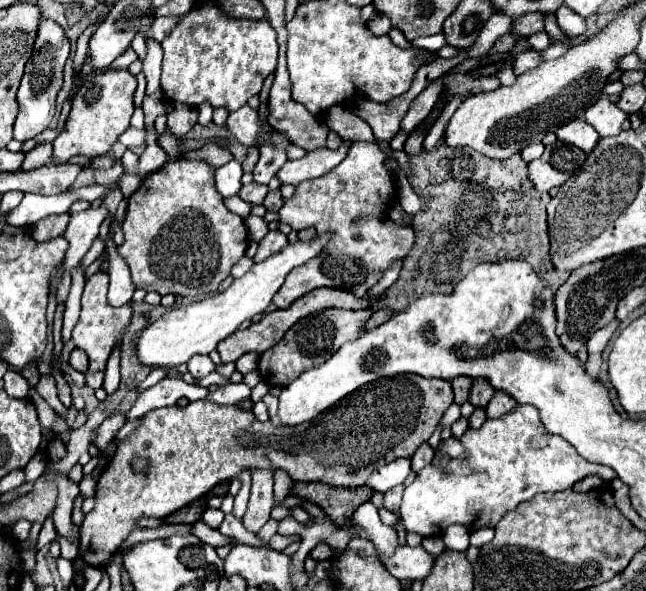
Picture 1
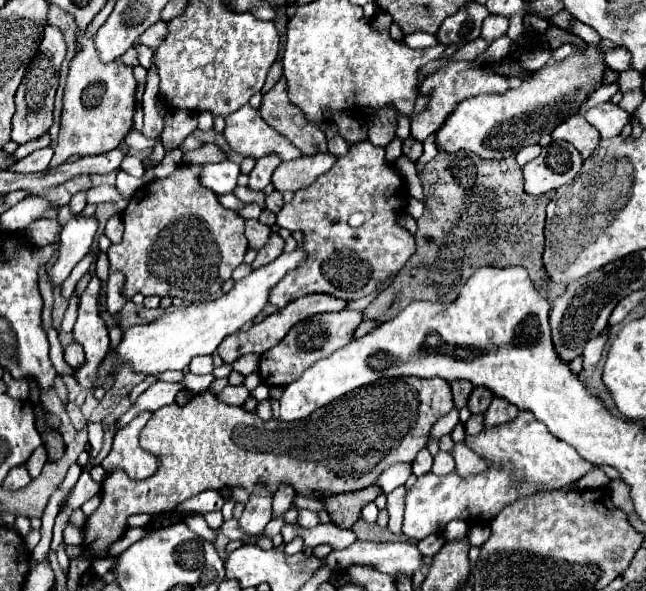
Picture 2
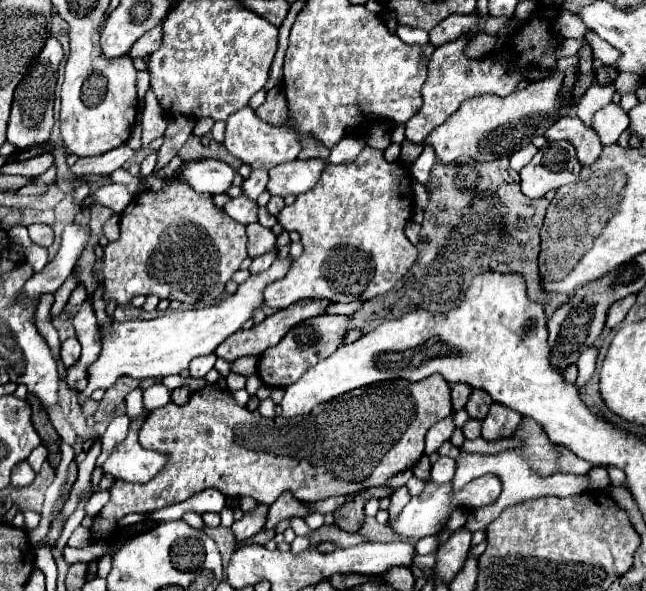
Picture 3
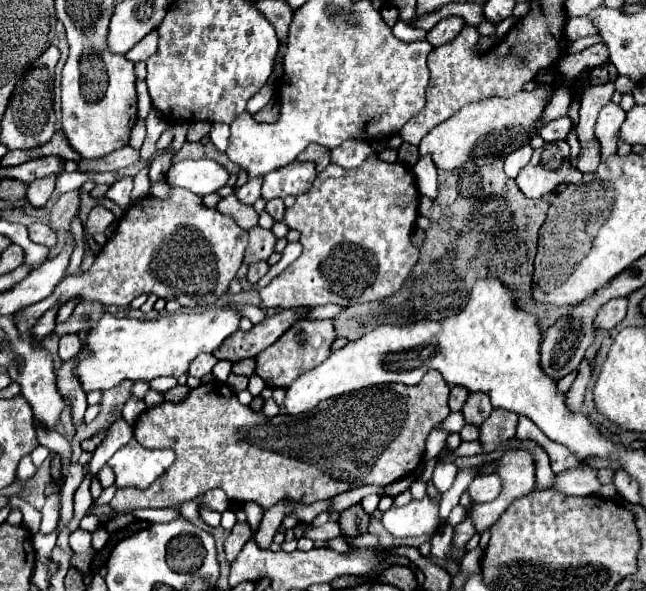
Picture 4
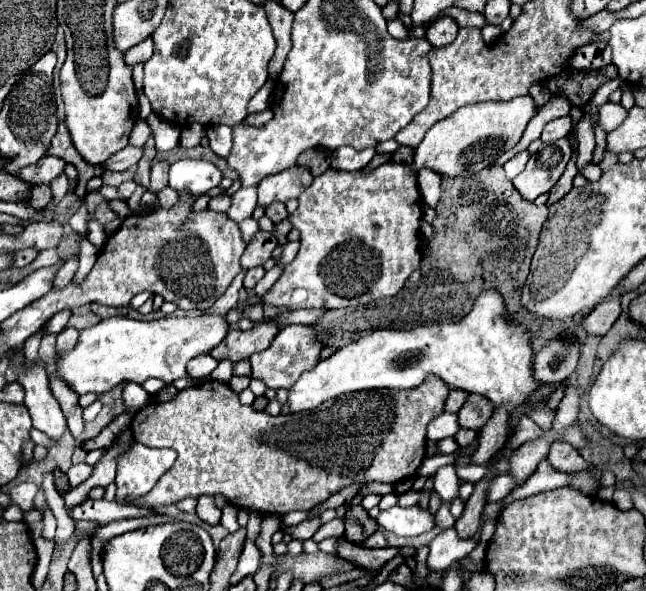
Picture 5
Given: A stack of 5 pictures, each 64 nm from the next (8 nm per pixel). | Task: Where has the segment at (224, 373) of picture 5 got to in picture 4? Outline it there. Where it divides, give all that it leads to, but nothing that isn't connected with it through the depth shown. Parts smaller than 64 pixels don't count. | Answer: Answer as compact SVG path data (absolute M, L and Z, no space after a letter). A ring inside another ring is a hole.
M218 360L218 364L212 368L212 374L216 376L216 380L226 382L230 370L232 370L232 362L228 362L228 360Z

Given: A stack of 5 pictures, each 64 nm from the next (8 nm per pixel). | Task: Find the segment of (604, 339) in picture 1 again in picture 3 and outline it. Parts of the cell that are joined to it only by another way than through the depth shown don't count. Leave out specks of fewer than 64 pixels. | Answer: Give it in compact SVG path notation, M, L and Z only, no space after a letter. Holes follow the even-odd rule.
M588 346L588 348L582 352L582 356L578 358L578 370L580 370L578 380L576 380L578 388L584 388L584 384L590 380L592 372L594 372L594 368L596 368L596 358L598 358L598 348L596 348L596 346Z

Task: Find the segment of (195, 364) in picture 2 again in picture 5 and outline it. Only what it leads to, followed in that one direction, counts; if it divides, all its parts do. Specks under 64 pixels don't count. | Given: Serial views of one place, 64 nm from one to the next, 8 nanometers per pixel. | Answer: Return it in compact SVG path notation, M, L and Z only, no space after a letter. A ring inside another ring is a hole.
M208 354L208 356L196 356L196 360L188 362L188 376L192 378L206 378L210 372L218 366L218 362Z

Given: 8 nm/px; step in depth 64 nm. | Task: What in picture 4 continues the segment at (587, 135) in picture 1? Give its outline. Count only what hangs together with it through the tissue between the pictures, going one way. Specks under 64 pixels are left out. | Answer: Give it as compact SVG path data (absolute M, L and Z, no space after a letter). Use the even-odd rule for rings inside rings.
M562 116L562 118L556 118L552 122L548 122L542 130L540 130L540 136L546 140L546 142L552 142L552 140L566 140L566 136L572 132L574 124L570 120L570 116ZM594 138L594 142L590 146L582 146L580 148L580 156L578 156L578 170L580 172L594 172L598 162L600 162L600 142Z

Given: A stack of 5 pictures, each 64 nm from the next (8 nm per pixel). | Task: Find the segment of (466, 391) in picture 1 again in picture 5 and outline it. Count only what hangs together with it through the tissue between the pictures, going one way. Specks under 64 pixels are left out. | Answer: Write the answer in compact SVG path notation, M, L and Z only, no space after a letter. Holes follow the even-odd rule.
M450 390L450 396L446 400L444 410L446 412L458 412L462 408L462 404L466 402L466 398L468 398L468 394L464 390Z

